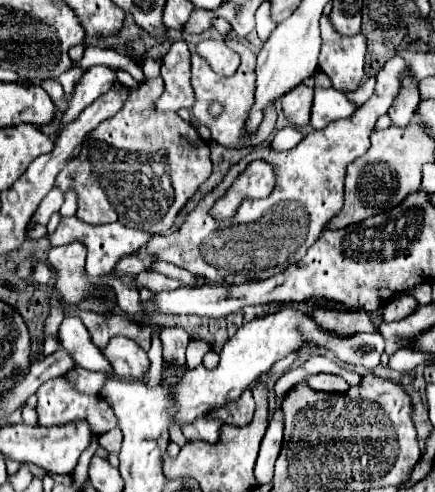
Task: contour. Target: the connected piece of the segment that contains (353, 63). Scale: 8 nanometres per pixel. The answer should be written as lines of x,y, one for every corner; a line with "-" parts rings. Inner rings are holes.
328,17
320,19
322,31
322,51
318,57
318,65
330,67
332,87
338,91
354,91
358,89
364,77
364,55
366,55
366,39
362,35
344,37
334,31

